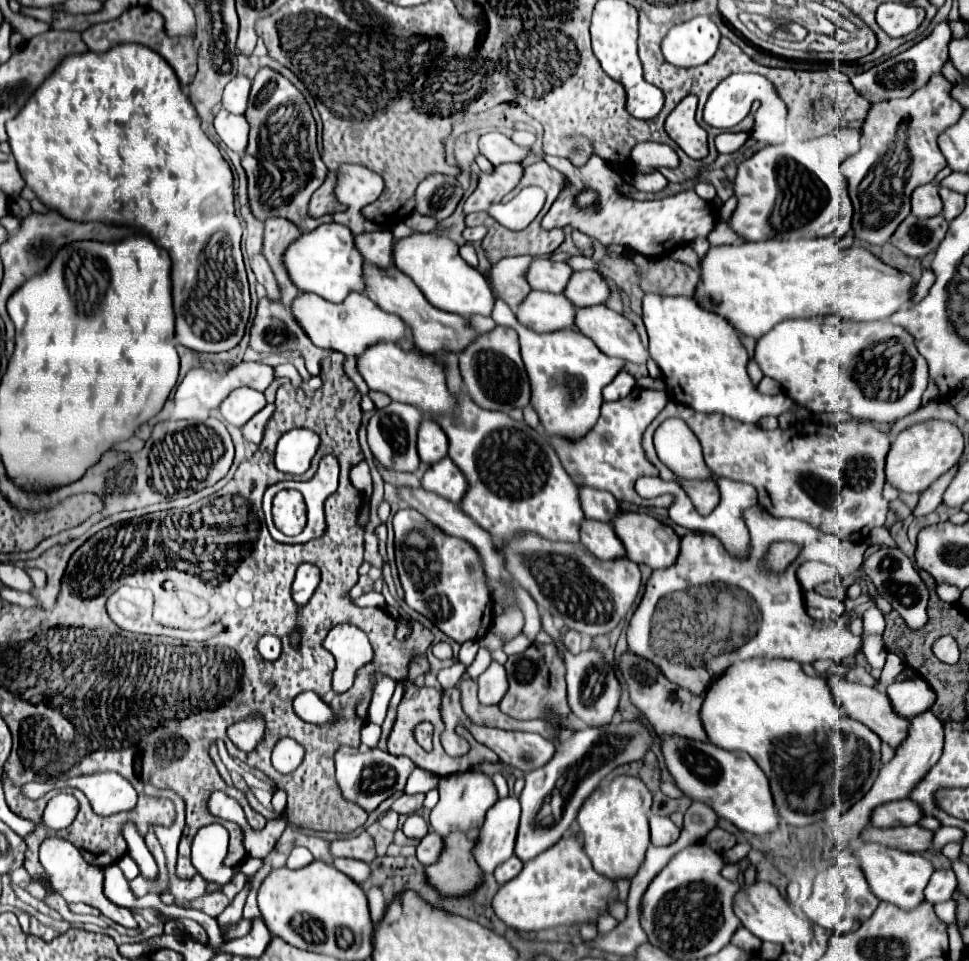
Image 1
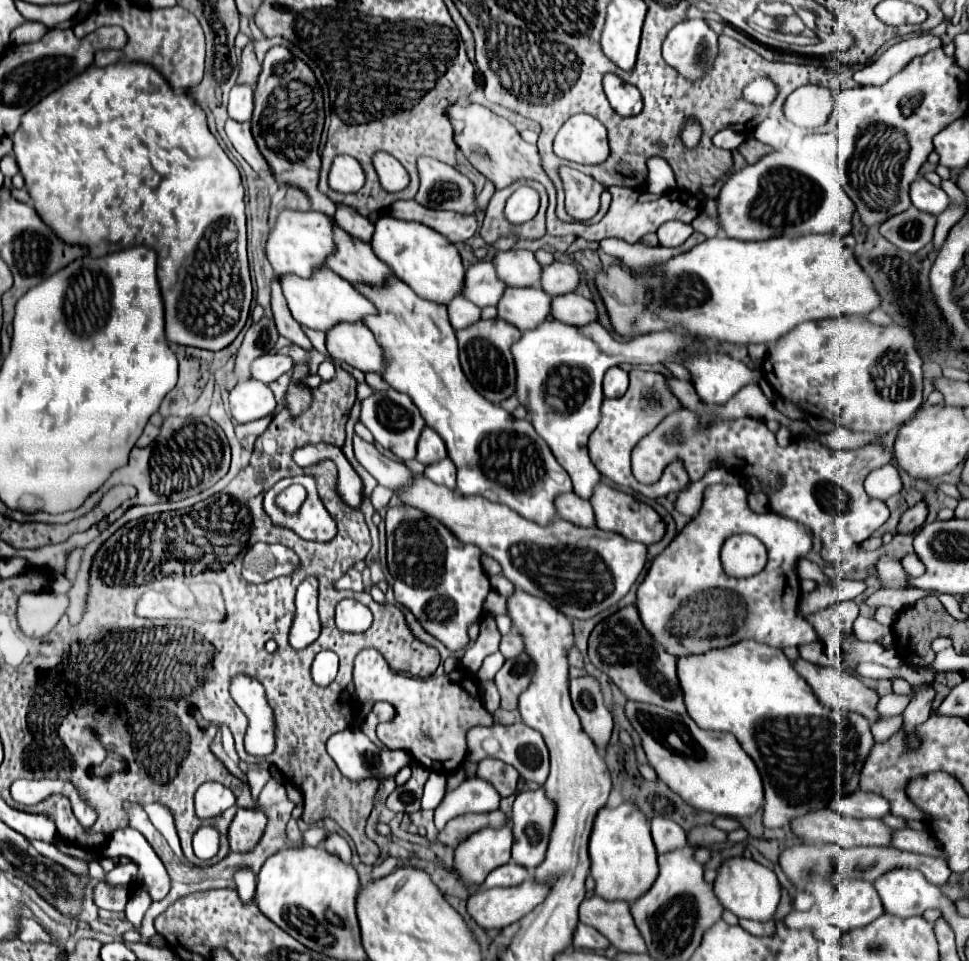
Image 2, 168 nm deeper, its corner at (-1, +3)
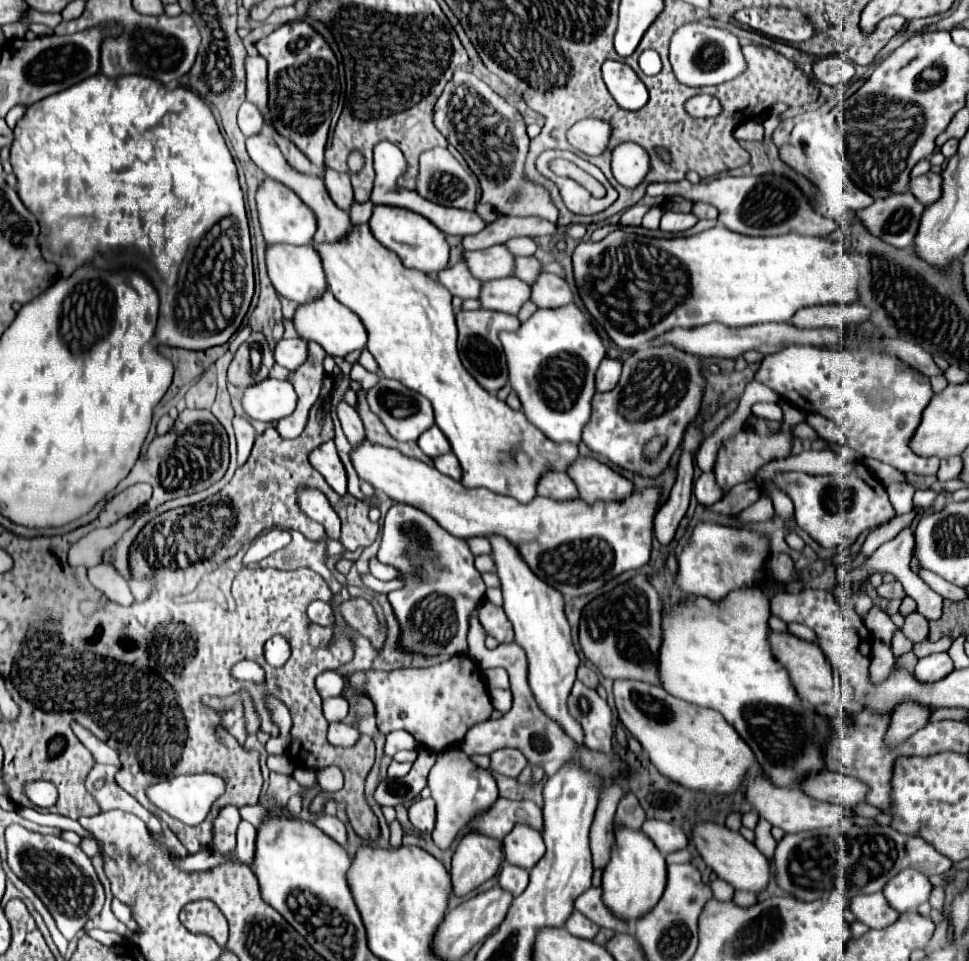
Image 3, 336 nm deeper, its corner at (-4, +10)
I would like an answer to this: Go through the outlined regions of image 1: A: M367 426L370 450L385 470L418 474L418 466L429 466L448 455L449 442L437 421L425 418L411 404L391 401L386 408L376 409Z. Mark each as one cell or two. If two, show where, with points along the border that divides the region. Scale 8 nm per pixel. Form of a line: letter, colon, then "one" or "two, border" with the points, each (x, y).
A: two, border (423, 417), (419, 421), (416, 431), (416, 451), (422, 465)

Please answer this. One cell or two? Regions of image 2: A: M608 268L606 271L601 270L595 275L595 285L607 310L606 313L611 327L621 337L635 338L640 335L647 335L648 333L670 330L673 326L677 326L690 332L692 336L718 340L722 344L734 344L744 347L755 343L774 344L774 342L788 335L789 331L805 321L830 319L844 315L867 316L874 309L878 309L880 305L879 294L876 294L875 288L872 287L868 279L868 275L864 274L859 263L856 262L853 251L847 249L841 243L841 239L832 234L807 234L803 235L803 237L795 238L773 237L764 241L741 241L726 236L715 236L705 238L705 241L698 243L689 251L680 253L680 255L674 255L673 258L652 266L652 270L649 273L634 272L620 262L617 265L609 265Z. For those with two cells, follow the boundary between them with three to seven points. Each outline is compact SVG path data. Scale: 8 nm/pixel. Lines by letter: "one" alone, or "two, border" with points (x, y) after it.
A: one

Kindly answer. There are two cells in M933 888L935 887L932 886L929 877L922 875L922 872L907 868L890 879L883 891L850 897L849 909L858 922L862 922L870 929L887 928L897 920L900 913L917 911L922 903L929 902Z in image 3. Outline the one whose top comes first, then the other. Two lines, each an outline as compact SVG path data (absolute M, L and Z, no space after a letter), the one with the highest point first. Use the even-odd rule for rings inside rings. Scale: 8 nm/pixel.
M907 868L886 883L883 896L899 913L911 912L917 911L922 903L929 902L933 888L929 877Z
M883 891L873 894L858 894L850 897L849 909L858 922L862 922L870 929L890 927L897 920L900 913L883 896Z

